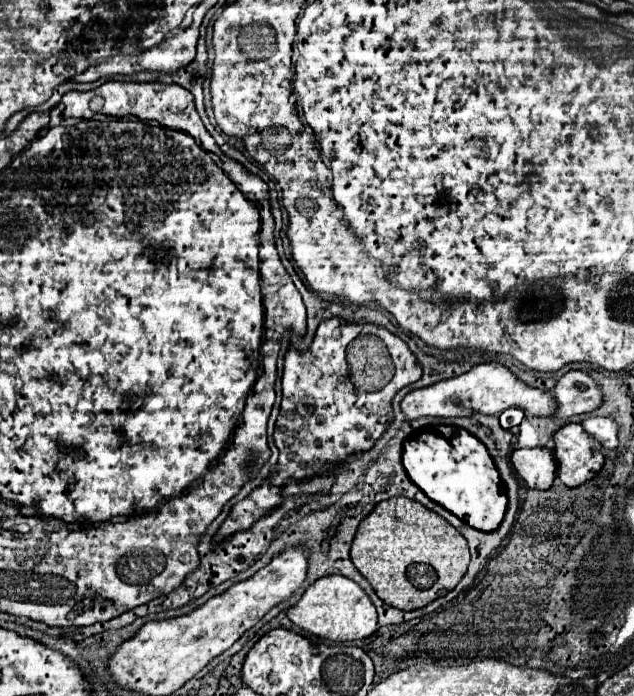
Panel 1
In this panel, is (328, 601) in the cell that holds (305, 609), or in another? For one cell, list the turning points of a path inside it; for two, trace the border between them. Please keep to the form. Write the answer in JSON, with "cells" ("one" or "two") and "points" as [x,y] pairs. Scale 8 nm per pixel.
{"cells":"one","points":[[307,601]]}

